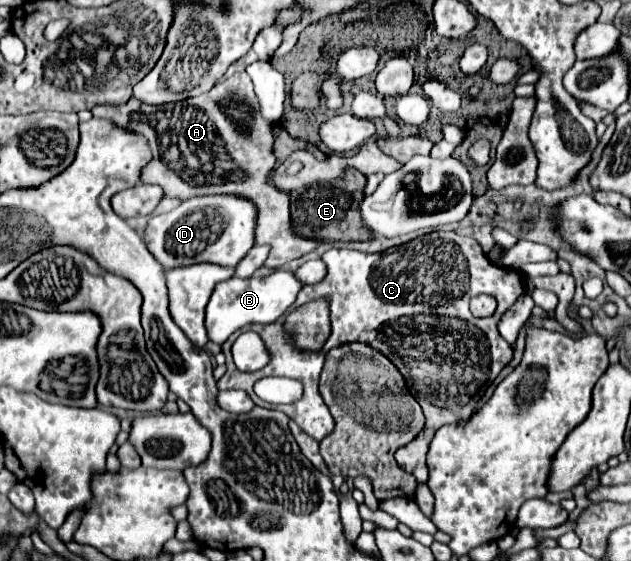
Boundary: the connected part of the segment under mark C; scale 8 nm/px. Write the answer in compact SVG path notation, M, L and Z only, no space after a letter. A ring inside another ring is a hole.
M433 231L429 235L423 235L423 237L417 237L409 243L403 243L399 247L391 247L383 253L375 253L375 255L365 255L365 253L359 253L359 251L353 251L353 249L329 249L323 253L323 263L327 265L327 275L321 283L315 283L315 285L309 285L309 287L303 287L297 295L297 301L291 309L307 303L307 301L313 301L313 299L319 299L319 297L329 297L331 299L331 335L327 339L327 343L323 345L321 351L297 351L293 349L291 343L287 343L283 339L283 331L281 331L281 323L283 319L277 319L277 323L271 323L269 327L261 325L261 323L253 323L249 325L251 331L259 333L267 351L269 351L269 363L255 371L255 373L245 373L245 371L239 371L231 359L231 345L233 341L241 335L241 331L233 333L223 345L223 353L227 357L227 373L217 381L219 389L225 391L225 389L243 389L245 393L249 393L249 397L255 401L255 405L259 407L271 407L271 409L279 409L283 411L289 419L293 419L307 435L311 435L313 439L321 441L325 435L329 435L329 431L333 429L333 417L327 409L327 405L323 403L321 395L319 395L319 373L321 373L321 367L323 367L323 359L325 355L333 349L333 347L339 347L339 345L345 345L345 343L353 343L353 341L359 341L359 343L365 343L377 351L383 351L383 355L401 371L409 391L413 391L417 403L421 405L423 413L425 413L425 427L421 431L421 435L417 435L417 439L413 439L411 443L407 443L405 447L399 447L397 453L395 453L395 459L399 463L399 467L403 467L405 471L413 473L417 481L427 481L427 463L425 463L425 455L427 455L427 447L429 447L429 441L433 439L435 431L445 425L445 423L457 423L457 421L465 421L469 419L469 415L473 413L475 409L475 403L477 399L485 393L485 389L495 381L495 377L499 375L499 371L511 361L513 357L513 349L511 345L499 337L497 333L497 323L499 319L503 317L503 313L507 311L507 307L511 307L518 297L524 292L524 286L522 282L522 276L519 272L513 269L507 269L505 273L502 273L501 266L490 266L493 264L490 259L483 252L482 248L477 254L477 241L472 237L457 235L455 231ZM479 293L489 293L493 295L495 299L501 295L499 299L499 307L497 311L491 315L491 317L485 317L485 319L475 319L469 311L469 299L473 295L479 295ZM427 313L433 313L433 315L443 315L443 321L439 323L431 323L431 319L423 319L423 325L429 327L425 331L419 331L419 319L395 319L395 317L409 317L409 315L427 315ZM267 375L281 375L281 377L291 377L291 379L297 379L303 383L303 397L301 401L295 401L291 405L267 405L265 401L261 401L255 393L253 393L253 385L255 381L259 381L261 377L267 377Z

